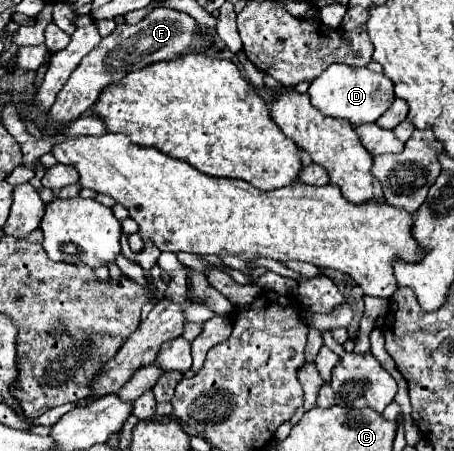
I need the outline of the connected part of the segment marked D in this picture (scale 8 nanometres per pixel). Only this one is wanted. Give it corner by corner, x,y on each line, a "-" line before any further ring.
330,65
320,77
310,83
308,89
308,95
316,109
320,109
324,115
346,119
352,125
376,121
392,105
390,93
394,93
394,83
384,73
372,73
366,67
350,65

